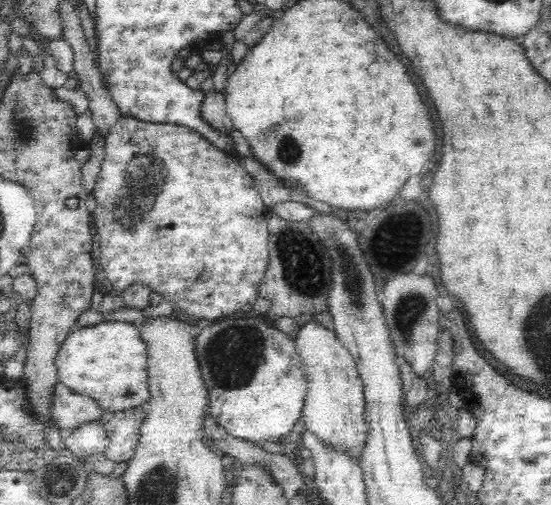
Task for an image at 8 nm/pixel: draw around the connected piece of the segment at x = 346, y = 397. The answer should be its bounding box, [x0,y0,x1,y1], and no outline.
[295,319,365,460]

